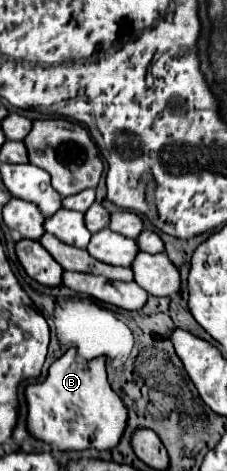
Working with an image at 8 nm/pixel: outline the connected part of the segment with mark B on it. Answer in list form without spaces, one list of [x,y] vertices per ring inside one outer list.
[[[71,348],[51,364],[47,378],[41,384],[29,386],[25,394],[29,404],[29,432],[37,440],[55,444],[59,450],[109,450],[117,446],[125,430],[127,408],[107,382],[105,358],[83,362]]]

